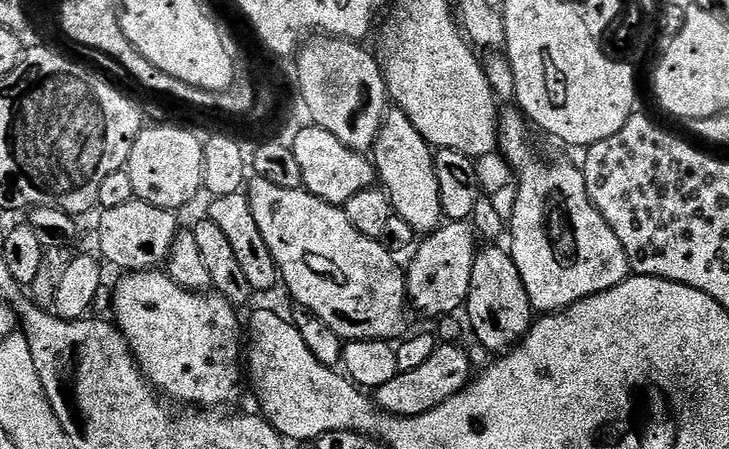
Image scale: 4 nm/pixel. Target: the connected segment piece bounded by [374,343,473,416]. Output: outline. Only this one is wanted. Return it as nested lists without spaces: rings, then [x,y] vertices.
[[[441,343],[434,354],[430,354],[429,360],[423,366],[418,366],[418,370],[399,372],[394,378],[390,378],[390,382],[386,382],[386,386],[375,389],[376,406],[395,416],[426,414],[461,392],[469,384],[473,375],[471,372],[472,364],[458,345]]]

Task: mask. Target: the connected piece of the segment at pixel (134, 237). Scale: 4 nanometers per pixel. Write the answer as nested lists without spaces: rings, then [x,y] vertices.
[[[131,200],[123,206],[103,209],[100,216],[100,252],[125,273],[156,270],[167,261],[178,231],[175,211]]]

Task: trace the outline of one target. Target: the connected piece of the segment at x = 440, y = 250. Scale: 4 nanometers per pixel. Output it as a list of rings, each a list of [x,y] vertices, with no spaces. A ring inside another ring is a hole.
[[[444,222],[434,232],[429,232],[419,241],[418,247],[411,253],[412,261],[406,264],[406,279],[408,281],[408,302],[424,316],[448,316],[465,307],[470,294],[470,278],[474,270],[476,253],[478,251],[478,233],[468,222]]]

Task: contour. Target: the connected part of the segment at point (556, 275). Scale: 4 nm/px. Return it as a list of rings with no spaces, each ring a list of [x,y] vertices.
[[[505,111],[500,117],[498,151],[512,165],[515,179],[520,179],[520,185],[516,188],[516,201],[512,204],[512,216],[510,212],[510,251],[533,309],[540,314],[563,312],[579,300],[618,286],[628,279],[630,269],[626,250],[622,250],[622,242],[618,242],[618,234],[610,230],[606,218],[602,218],[586,190],[583,171],[577,165],[575,168],[568,160],[548,161],[536,156],[528,141],[528,128],[529,121],[519,111]]]

